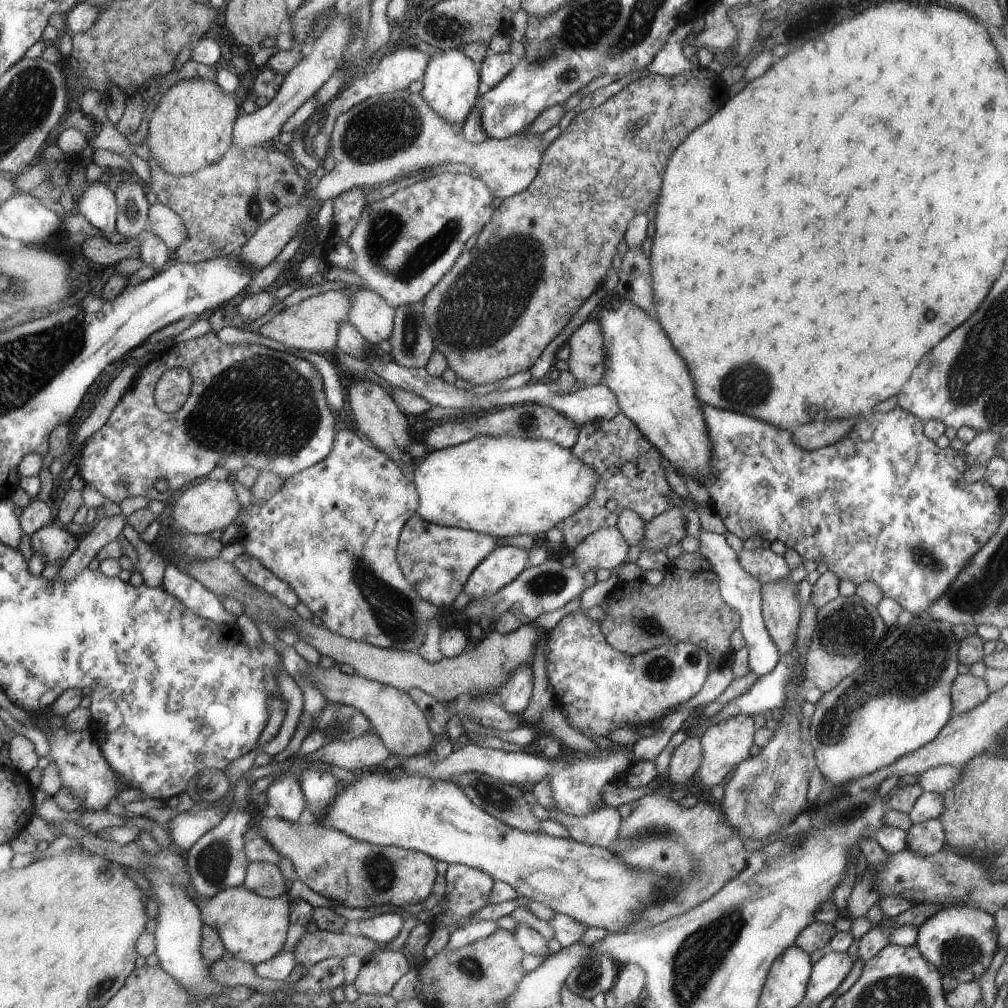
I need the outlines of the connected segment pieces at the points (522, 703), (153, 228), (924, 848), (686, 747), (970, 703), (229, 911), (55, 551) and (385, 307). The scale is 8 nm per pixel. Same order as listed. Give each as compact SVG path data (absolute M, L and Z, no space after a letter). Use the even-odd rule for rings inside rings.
M532 662L520 665L512 678L501 688L497 703L506 712L513 715L521 715L530 698L532 698L533 673Z
M156 202L150 206L150 222L146 230L155 234L168 248L174 252L186 240L187 228L170 207Z
M938 819L914 823L907 830L907 848L913 853L930 856L940 852L945 844L945 832Z
M690 735L684 742L672 752L669 763L668 775L665 777L670 782L676 784L677 787L688 785L688 780L696 774L701 763L702 756L701 740L698 737Z
M971 673L958 675L951 692L955 714L975 709L989 694L986 681L982 677L975 677Z
M192 885L191 896L200 906L203 923L219 934L227 952L236 959L257 965L270 960L286 946L288 924L288 902L284 895L276 898L262 898L259 893L244 885L221 890L216 896L203 900Z
M58 520L47 524L30 536L30 546L35 553L43 555L46 563L66 560L80 544L78 536L70 533Z
M351 286L346 292L352 304L348 321L365 340L374 346L390 340L394 332L396 308L372 289Z

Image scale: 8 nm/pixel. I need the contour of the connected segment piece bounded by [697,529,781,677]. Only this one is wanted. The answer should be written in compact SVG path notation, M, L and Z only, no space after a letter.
M701 529L698 536L699 553L704 559L708 559L713 566L713 571L719 576L719 585L722 589L722 597L736 612L739 612L743 623L740 630L746 646L748 648L748 666L749 670L758 674L758 676L767 675L774 670L778 664L781 654L777 646L772 642L769 632L764 625L762 617L762 598L760 590L762 583L745 571L745 568L738 562L738 552L731 548L724 535L714 532L707 532Z

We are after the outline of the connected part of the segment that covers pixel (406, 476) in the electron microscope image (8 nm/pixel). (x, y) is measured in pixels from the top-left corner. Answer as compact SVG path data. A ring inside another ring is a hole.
M341 428L331 454L326 459L318 462L318 464L285 478L282 488L275 492L269 501L256 503L255 498L256 496L252 496L252 508L240 511L238 519L234 522L239 526L237 542L243 544L246 553L256 557L267 569L276 574L280 580L289 584L299 600L306 604L313 614L316 614L322 620L323 626L328 628L328 630L340 636L381 649L418 652L418 648L430 628L440 626L442 629L444 624L447 625L448 617L446 620L446 614L442 614L442 609L439 606L432 604L431 601L427 601L416 592L411 581L407 580L406 574L398 561L399 536L402 534L408 519L414 516L419 508L419 493L415 487L414 476L400 469L399 465L387 453L382 452L375 446L370 446L368 441L362 441L362 438L359 438L354 431Z

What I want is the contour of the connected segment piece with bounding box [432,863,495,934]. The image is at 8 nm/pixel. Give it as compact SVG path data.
M450 863L448 865L447 871L445 872L445 879L447 880L447 887L445 890L445 908L443 915L439 918L438 928L434 928L432 925L432 930L435 932L437 929L452 928L450 934L452 934L456 929L462 928L471 924L472 915L478 910L482 910L488 902L488 896L492 892L492 886L494 886L495 877L490 876L483 870L469 867L468 865Z

